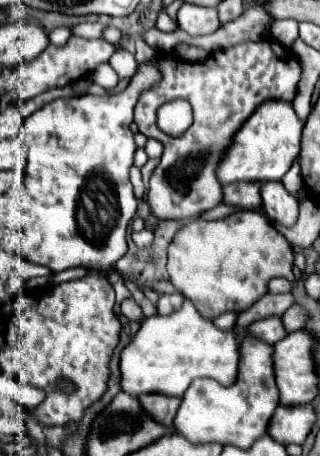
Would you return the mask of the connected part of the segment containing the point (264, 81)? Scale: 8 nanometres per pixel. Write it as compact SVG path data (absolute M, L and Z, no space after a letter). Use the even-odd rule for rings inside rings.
M277 41L239 43L225 51L211 53L205 61L189 63L171 55L157 59L161 79L141 91L135 105L135 123L145 137L163 143L161 163L149 179L147 203L155 217L161 219L195 219L213 209L223 199L223 185L215 175L219 159L231 147L239 125L267 99L293 101L301 67L295 55ZM173 99L185 99L193 107L193 125L179 137L171 137L157 127L157 109Z

